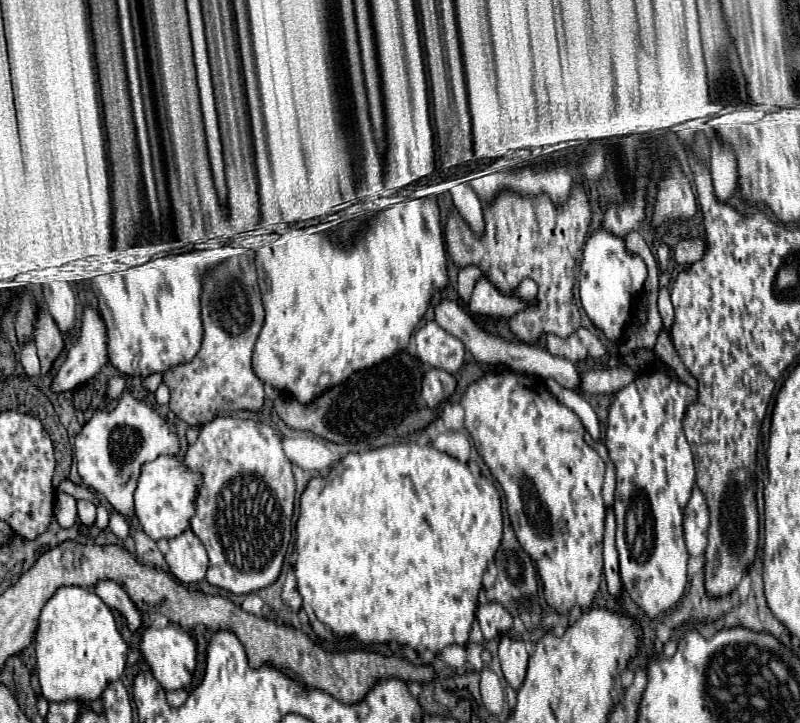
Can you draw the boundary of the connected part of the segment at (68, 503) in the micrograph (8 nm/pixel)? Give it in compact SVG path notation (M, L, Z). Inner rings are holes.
M58 493L56 495L56 505L54 505L54 517L60 523L60 527L68 529L76 523L78 513L76 513L76 499L66 495L66 493Z

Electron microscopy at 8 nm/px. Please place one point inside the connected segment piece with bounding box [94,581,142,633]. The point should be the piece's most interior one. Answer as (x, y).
(111, 593)

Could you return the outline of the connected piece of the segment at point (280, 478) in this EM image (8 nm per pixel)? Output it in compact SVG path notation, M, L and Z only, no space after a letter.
M216 417L212 423L206 423L200 429L198 441L188 447L188 453L184 457L184 463L190 469L204 475L204 483L196 497L198 513L196 517L192 517L190 529L200 537L210 557L206 581L236 595L252 593L274 585L282 573L284 555L292 541L296 479L278 433L272 433L274 429L260 421L240 417Z

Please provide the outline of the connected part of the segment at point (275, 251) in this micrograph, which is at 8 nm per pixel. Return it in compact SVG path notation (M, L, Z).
M436 169L430 177L425 177L425 184L420 179L402 189L391 190L384 185L378 197L370 191L368 197L363 194L358 202L386 199L392 195L402 197L402 203L394 203L382 211L360 209L358 215L354 215L356 203L326 217L317 225L290 229L284 235L243 235L229 244L238 249L238 254L230 257L238 257L248 251L256 255L265 318L254 347L252 367L264 383L290 393L300 403L310 403L324 389L342 383L346 375L382 363L382 359L390 359L390 355L408 347L410 335L430 307L432 297L448 287L448 261L440 225L438 195L447 192L446 180L452 180L452 184L456 182L451 177L442 176L444 173Z

